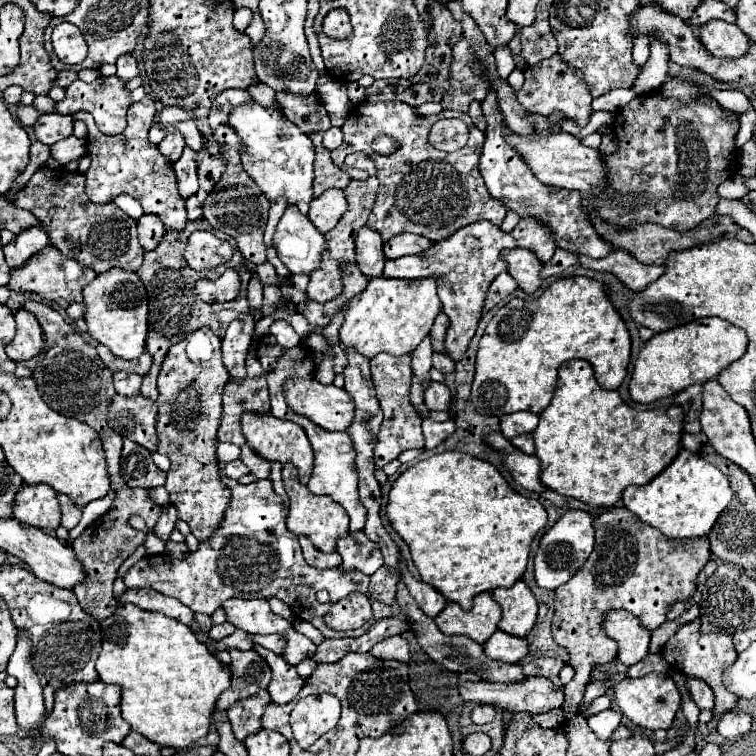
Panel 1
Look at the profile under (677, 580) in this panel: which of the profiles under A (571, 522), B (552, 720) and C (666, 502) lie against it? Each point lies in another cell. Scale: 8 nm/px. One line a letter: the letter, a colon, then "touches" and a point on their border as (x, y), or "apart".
A: touches (585, 560)
B: touches (564, 714)
C: touches (656, 527)

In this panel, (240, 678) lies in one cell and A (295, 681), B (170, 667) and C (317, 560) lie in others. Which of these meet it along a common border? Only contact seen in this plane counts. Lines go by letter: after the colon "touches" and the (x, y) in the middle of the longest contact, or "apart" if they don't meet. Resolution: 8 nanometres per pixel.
A: touches (267, 665)
B: touches (226, 689)
C: apart

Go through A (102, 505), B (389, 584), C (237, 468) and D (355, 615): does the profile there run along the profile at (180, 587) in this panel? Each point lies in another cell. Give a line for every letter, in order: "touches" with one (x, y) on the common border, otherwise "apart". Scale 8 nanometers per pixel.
A: apart
B: touches (372, 595)
C: touches (229, 477)
D: touches (342, 599)

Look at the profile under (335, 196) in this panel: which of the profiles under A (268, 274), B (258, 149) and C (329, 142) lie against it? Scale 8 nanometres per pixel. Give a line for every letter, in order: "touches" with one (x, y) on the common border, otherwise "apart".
A: apart
B: touches (308, 206)
C: apart

